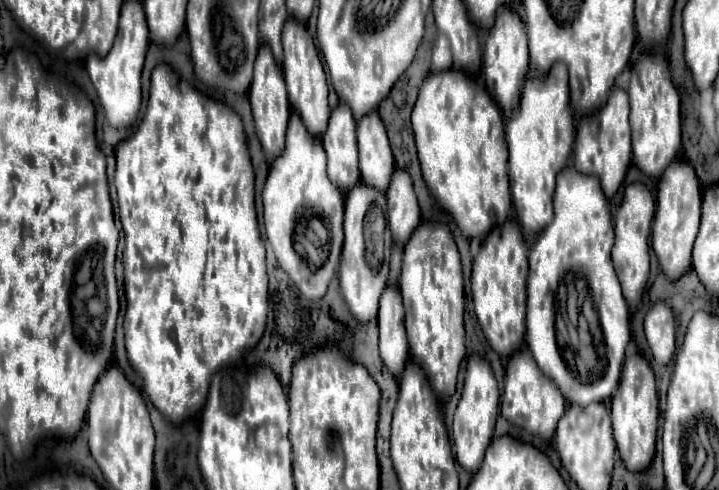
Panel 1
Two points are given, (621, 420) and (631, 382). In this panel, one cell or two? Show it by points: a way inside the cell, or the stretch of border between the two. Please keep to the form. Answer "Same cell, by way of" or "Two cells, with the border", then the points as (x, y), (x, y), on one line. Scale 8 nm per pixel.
Same cell, by way of (626, 421)

